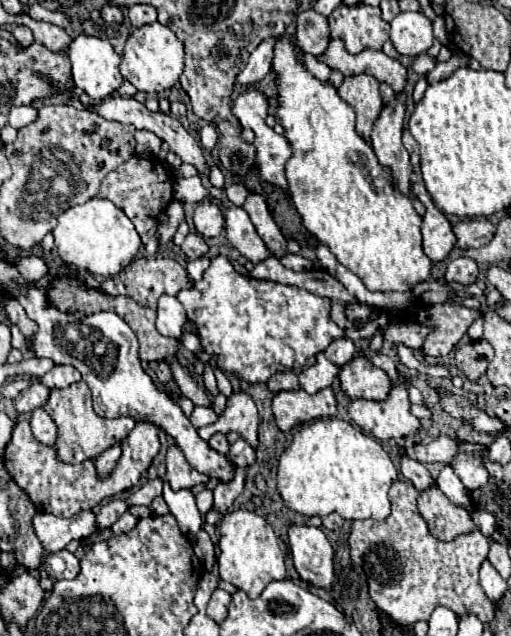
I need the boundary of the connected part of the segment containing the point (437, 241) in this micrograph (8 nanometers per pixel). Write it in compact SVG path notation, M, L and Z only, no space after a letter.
M411 181L411 191L427 209L423 215L423 227L421 227L423 251L433 263L445 261L449 257L453 245L455 245L455 235L451 231L451 223L435 207L435 203L429 197L423 181Z

